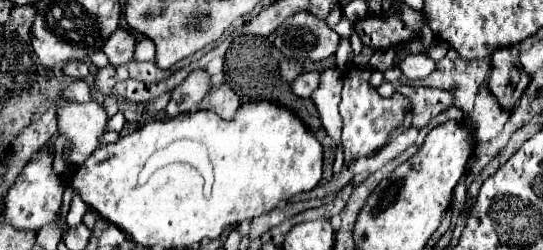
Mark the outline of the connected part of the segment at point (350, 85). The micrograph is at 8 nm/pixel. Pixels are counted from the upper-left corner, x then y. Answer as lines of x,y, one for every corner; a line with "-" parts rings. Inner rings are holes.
350,68
344,72
344,88
342,88
342,102
340,102
340,116
342,116
342,152
344,152
344,166
358,158
368,158
370,154
382,150
392,134
402,126
406,114
410,112
410,100
406,96
394,92
390,98
378,94
374,86
370,86
370,70
368,68

